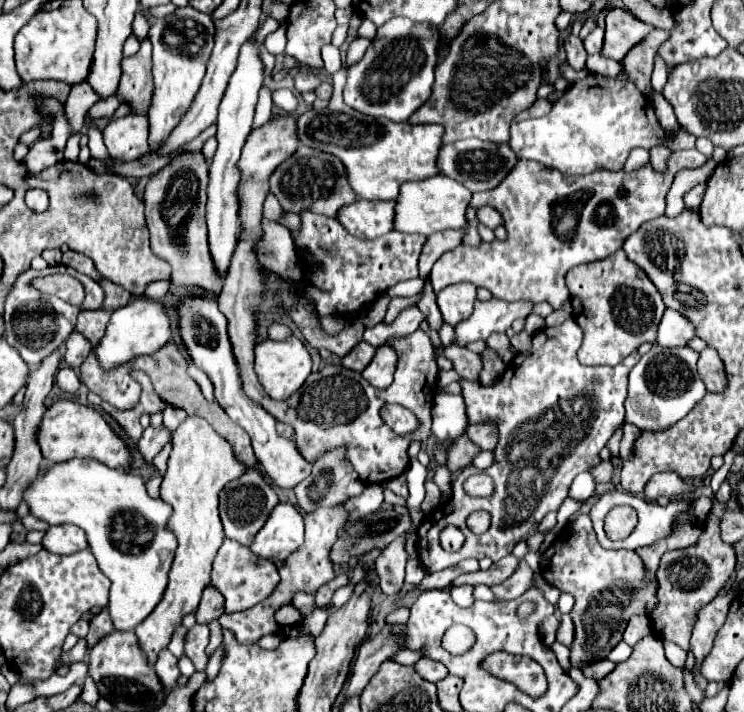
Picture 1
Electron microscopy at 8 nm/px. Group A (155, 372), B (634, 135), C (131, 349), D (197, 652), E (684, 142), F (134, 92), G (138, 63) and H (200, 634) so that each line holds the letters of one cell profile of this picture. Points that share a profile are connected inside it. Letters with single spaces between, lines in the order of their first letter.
A
B E
C
D H
F G

